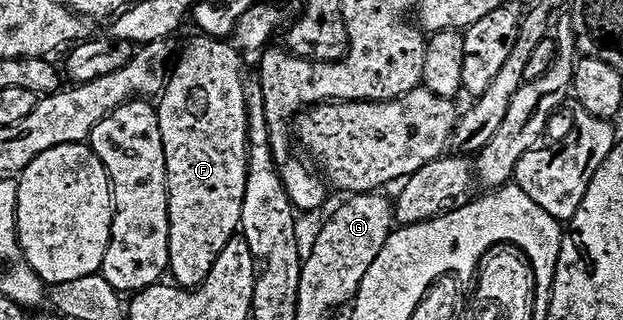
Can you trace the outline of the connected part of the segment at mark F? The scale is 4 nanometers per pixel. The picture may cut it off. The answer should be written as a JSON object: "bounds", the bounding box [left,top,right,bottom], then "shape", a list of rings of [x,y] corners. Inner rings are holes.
{"bounds":[155,35,247,289],"shape":[[[197,35],[194,41],[186,43],[182,53],[180,50],[179,56],[172,66],[169,80],[165,83],[165,90],[159,94],[159,100],[155,105],[159,119],[159,135],[163,139],[165,186],[169,188],[169,268],[167,273],[183,289],[196,289],[198,285],[203,283],[203,279],[207,279],[207,275],[211,271],[211,263],[215,263],[219,251],[223,251],[226,243],[238,232],[241,223],[243,183],[247,175],[247,151],[245,150],[247,111],[245,110],[245,77],[243,72],[241,73],[241,58],[243,58],[242,54],[228,40]]]}

